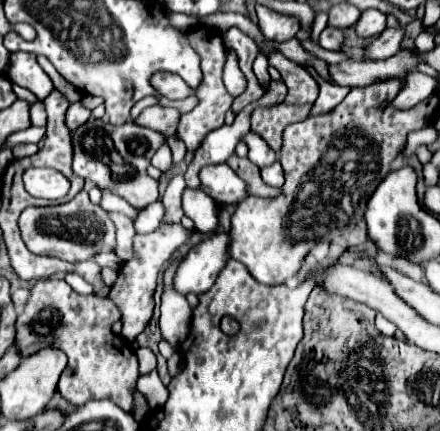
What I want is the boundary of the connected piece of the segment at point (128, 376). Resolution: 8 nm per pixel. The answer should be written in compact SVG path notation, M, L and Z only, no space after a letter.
M61 278L39 280L23 314L17 318L17 348L21 356L31 356L43 346L55 346L69 356L69 364L59 378L61 396L73 406L83 406L89 400L109 398L121 410L131 412L133 396L131 390L139 378L137 356L123 336L113 334L111 326L121 318L117 306L109 298L95 294L81 296Z

